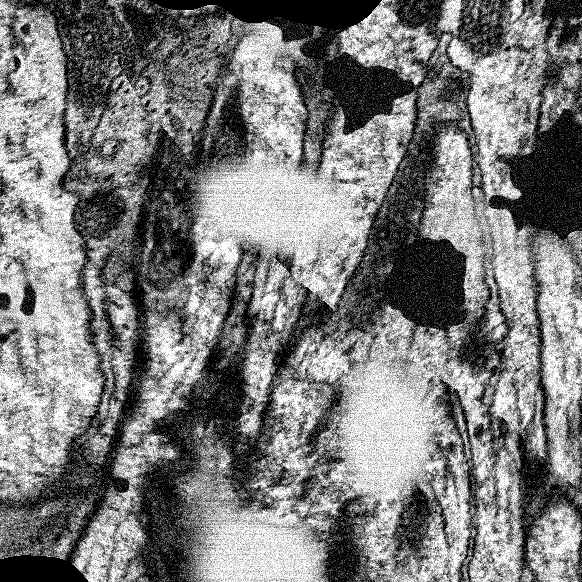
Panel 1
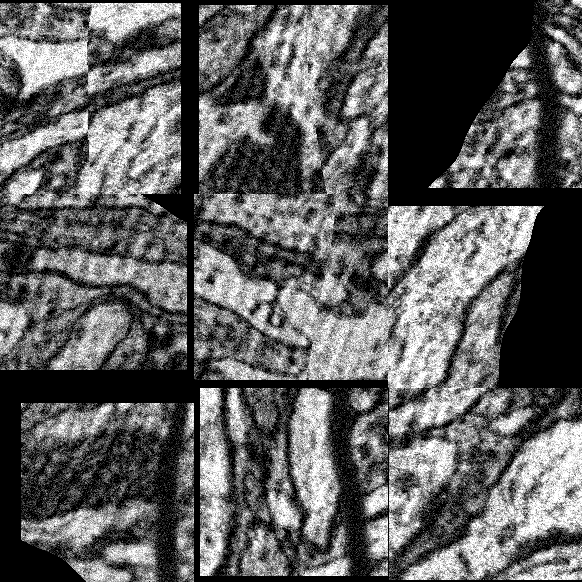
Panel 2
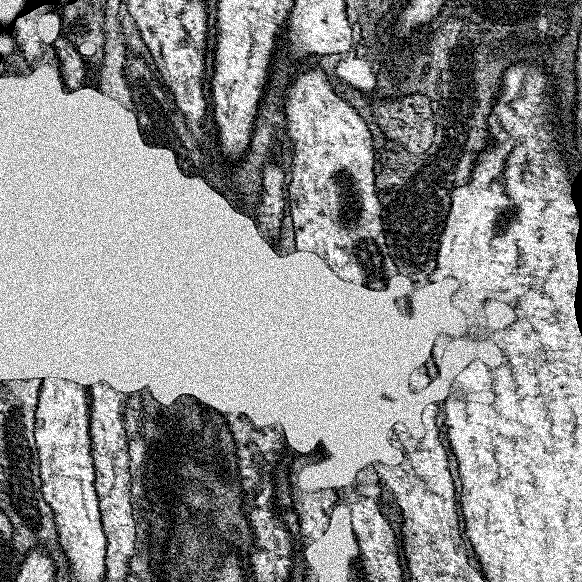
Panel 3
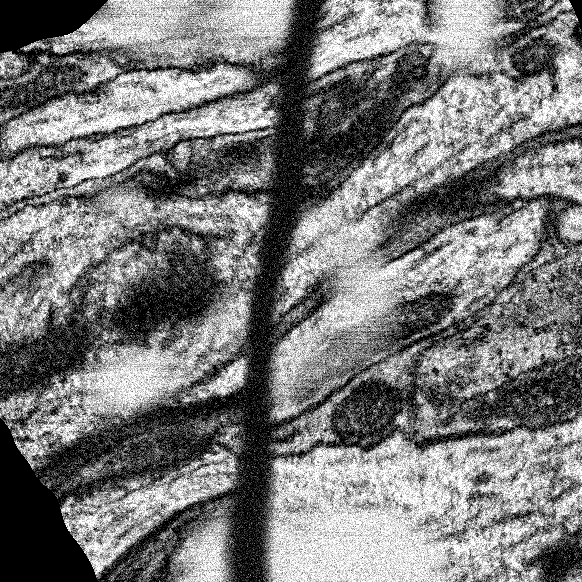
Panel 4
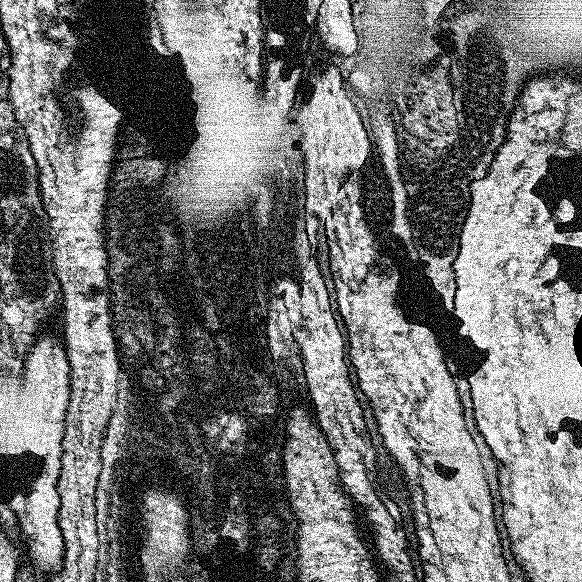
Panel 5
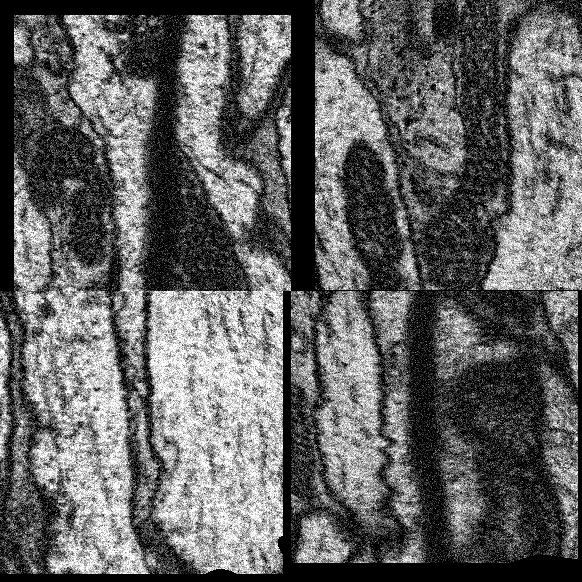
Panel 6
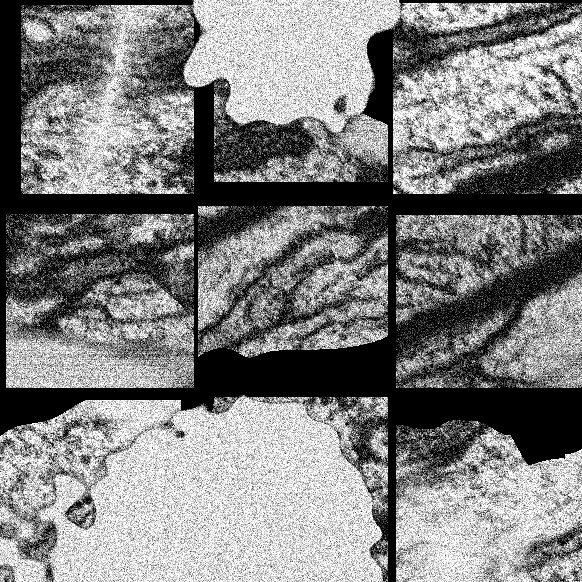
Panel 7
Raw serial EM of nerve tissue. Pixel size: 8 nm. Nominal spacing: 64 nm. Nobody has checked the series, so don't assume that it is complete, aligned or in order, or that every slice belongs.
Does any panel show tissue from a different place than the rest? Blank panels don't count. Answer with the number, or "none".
2

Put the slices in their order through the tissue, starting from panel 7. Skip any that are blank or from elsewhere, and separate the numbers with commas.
7, 1, 4, 6, 5, 3

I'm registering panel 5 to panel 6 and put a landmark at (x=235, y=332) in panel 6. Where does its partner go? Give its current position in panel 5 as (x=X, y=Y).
(x=544, y=304)

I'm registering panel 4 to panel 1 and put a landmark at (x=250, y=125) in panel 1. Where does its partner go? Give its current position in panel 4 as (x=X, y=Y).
(x=450, y=280)

